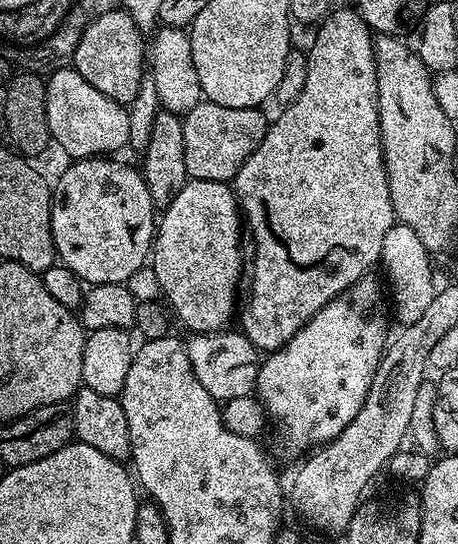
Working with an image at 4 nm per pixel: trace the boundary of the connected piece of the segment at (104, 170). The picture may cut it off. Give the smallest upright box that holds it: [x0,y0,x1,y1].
[52,156,158,286]

